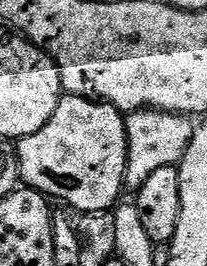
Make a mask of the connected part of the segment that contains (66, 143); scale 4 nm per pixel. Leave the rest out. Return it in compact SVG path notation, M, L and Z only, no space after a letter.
M72 95L62 96L59 107L55 107L55 115L51 115L51 119L47 119L47 123L43 123L43 127L39 127L39 131L35 131L35 135L27 135L16 142L17 158L21 168L21 181L26 186L38 189L50 199L58 197L59 200L66 201L71 208L78 209L78 214L81 215L112 210L114 208L112 205L120 199L121 193L123 194L125 189L125 172L127 171L127 127L125 126L125 118L126 114L107 101L96 101L88 97L74 97Z

